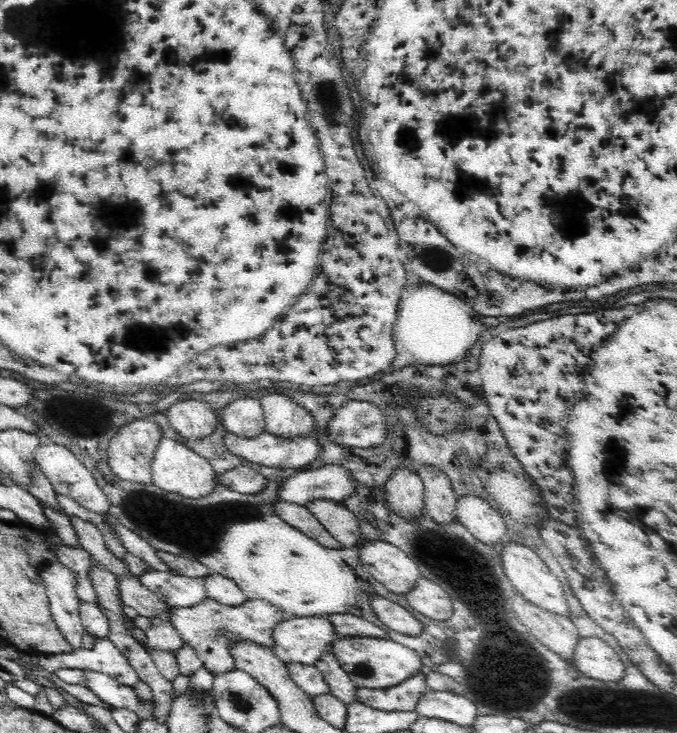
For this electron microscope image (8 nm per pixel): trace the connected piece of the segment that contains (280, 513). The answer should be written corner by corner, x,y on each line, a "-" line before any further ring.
279,500
274,508
276,508
274,513
281,520
284,520
284,522
290,524
290,526
296,528
296,530
302,532
302,534
310,539
316,540
322,546
333,549
341,547
340,543
323,528
323,525
305,506

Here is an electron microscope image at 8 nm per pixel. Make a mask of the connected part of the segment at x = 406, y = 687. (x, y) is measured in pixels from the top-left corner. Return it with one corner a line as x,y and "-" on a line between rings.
418,670
404,682
386,689
372,690
359,688
357,700
380,710
414,711
420,697
429,691
426,684
426,672

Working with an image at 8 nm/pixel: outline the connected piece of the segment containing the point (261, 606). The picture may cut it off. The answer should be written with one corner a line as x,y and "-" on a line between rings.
206,598
192,608
170,609
170,620
179,632
183,644
191,646
203,666
214,675
235,670
234,660
228,653
230,642
236,642
239,637
272,648
275,643
273,630
279,622
284,621
283,612
262,599
247,600
242,603
242,606
233,607

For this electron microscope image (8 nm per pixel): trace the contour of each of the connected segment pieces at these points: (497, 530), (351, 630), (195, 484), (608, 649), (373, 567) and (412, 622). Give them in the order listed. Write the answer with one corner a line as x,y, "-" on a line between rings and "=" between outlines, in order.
474,495
458,497
455,519
474,539
499,548
506,542
507,528
500,512
=
333,614
326,617
334,625
338,637
389,638
388,632
383,628
354,614
=
163,436
159,440
158,447
153,455
151,471
154,486
158,486
166,492
180,494
184,498
204,498
206,494
214,492
214,488
217,486
216,480
214,480
216,474
212,466
204,458
184,446
179,439
173,440
=
581,638
575,646
575,668
592,680
618,682
624,676
624,662
609,644
601,638
=
384,540
370,541
360,548
359,559
376,582
399,595
412,590
420,578
416,563
401,548
=
374,594
374,598
370,598
370,607
374,614
393,632
400,634
420,634
422,632
422,624
408,612
404,607
380,596

